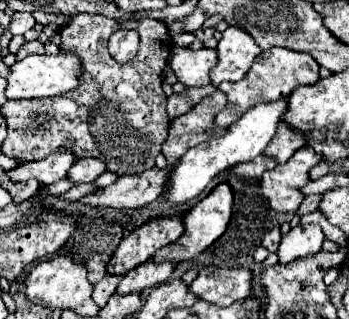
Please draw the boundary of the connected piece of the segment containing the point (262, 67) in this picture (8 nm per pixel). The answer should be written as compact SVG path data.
M285 48L263 50L255 58L253 66L249 68L249 74L245 74L243 80L223 82L219 86L219 90L227 94L227 106L225 106L225 110L221 110L221 114L217 114L215 124L219 128L227 128L233 122L237 122L237 118L241 118L241 114L245 114L249 108L253 108L261 102L273 102L273 100L287 98L293 88L311 86L315 82L319 82L319 64L311 58L311 54L293 52L293 50L285 50Z

